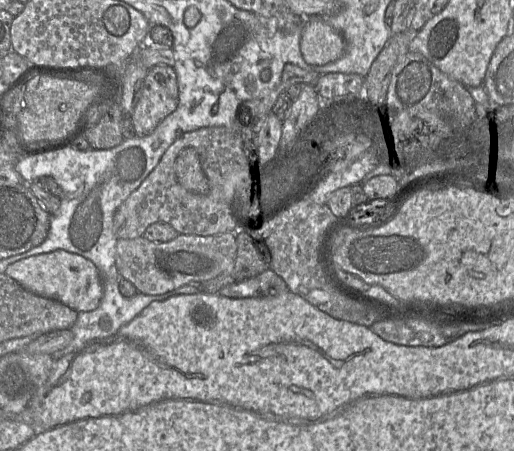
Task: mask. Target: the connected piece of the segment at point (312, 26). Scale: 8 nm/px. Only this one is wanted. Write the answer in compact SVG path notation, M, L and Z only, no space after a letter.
M309 16L301 29L300 51L310 65L326 65L338 60L345 52L343 36L321 16Z

